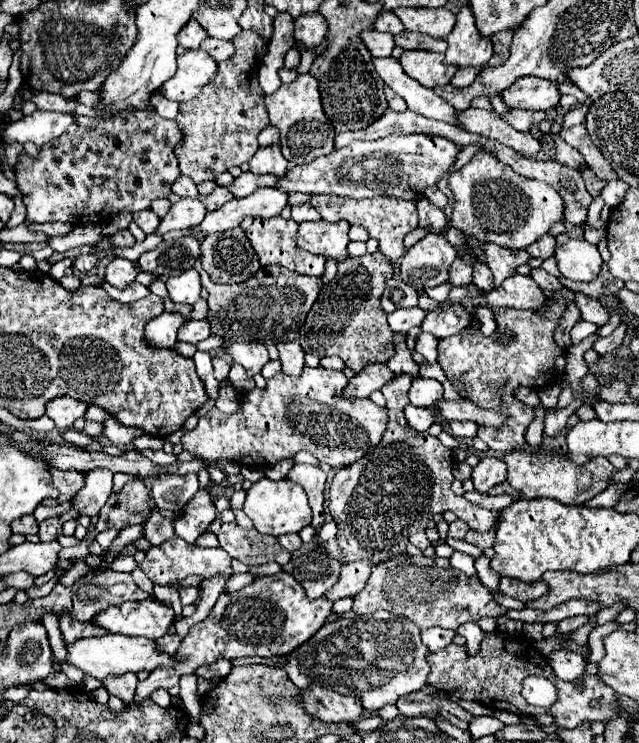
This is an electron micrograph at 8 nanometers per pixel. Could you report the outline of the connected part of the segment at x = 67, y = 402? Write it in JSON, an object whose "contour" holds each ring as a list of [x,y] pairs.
{"contour":[[[55,397],[45,405],[45,413],[55,421],[57,429],[69,429],[75,419],[83,417],[87,405],[71,397]]]}

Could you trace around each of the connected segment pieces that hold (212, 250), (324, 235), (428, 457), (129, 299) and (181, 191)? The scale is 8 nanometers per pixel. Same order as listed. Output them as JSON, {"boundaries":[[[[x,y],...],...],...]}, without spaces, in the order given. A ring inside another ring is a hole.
{"boundaries":[[[[241,227],[207,235],[201,243],[201,267],[215,283],[243,283],[261,269]]],[[[315,221],[315,223],[299,223],[297,245],[305,251],[335,257],[337,261],[347,259],[347,243],[349,243],[349,223],[337,221]]],[[[397,373],[387,385],[383,385],[381,393],[387,399],[389,425],[381,443],[359,461],[341,467],[331,481],[329,513],[337,521],[339,535],[331,545],[321,547],[319,551],[339,559],[343,569],[335,587],[325,593],[325,599],[329,601],[355,597],[365,587],[373,565],[405,553],[409,535],[425,531],[435,513],[453,511],[475,531],[487,531],[495,521],[491,511],[473,505],[451,491],[451,451],[443,447],[437,437],[431,437],[429,433],[417,433],[405,421],[403,409],[409,401],[407,393],[411,381],[413,375]]],[[[103,281],[101,287],[107,291],[109,297],[113,297],[115,301],[123,301],[123,303],[135,303],[137,299],[143,299],[143,297],[149,295],[149,289],[145,285],[141,285],[141,283],[131,283],[125,289],[115,289],[113,285]]],[[[181,175],[173,185],[171,185],[171,191],[177,193],[179,197],[199,197],[197,193],[197,185],[193,183],[193,179]]]]}

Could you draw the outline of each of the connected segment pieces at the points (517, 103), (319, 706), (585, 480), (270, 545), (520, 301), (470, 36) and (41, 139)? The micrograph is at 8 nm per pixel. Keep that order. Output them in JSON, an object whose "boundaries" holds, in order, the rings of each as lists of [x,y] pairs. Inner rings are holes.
{"boundaries":[[[[523,77],[515,81],[509,89],[501,93],[501,99],[511,109],[531,109],[531,111],[547,111],[553,109],[559,103],[561,93],[557,91],[555,83],[549,83],[547,79],[535,79],[535,77]],[[545,85],[551,85],[553,95],[545,97]]],[[[311,685],[311,689],[299,693],[299,703],[315,717],[327,723],[357,723],[365,713],[363,705],[355,701],[355,697],[335,693],[333,689],[323,689],[319,685]]],[[[517,449],[503,457],[507,465],[507,483],[521,491],[525,499],[549,497],[557,499],[563,505],[583,505],[603,489],[607,489],[607,481],[611,473],[615,473],[613,465],[605,457],[595,457],[587,465],[573,465],[565,455],[557,455],[543,449]]],[[[223,523],[217,535],[221,547],[231,555],[247,565],[263,565],[267,561],[283,561],[285,563],[285,549],[275,537],[259,535],[257,529],[243,529],[233,523]]],[[[511,275],[499,287],[487,293],[491,307],[511,307],[515,309],[539,309],[545,305],[547,297],[539,285],[527,275]]],[[[461,7],[461,11],[457,13],[457,25],[445,41],[449,43],[445,61],[447,65],[455,65],[457,69],[473,67],[475,71],[481,71],[493,55],[491,41],[483,39],[475,27],[471,7]]],[[[37,109],[33,115],[27,115],[21,121],[11,123],[5,131],[5,139],[13,139],[19,143],[33,141],[41,147],[59,137],[73,121],[75,117],[69,113],[53,113]]]]}

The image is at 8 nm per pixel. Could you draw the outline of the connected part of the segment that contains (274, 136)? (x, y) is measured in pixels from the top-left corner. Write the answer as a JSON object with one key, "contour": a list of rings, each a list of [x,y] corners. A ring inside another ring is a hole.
{"contour":[[[268,125],[258,136],[258,143],[260,147],[266,147],[280,142],[279,131],[276,127]]]}

